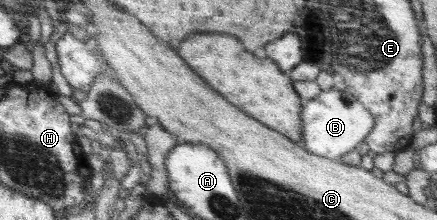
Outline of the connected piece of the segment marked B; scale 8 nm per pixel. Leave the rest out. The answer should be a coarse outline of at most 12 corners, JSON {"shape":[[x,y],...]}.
{"shape":[[346,89],[304,102],[310,154],[332,161],[354,150],[376,119]]}

